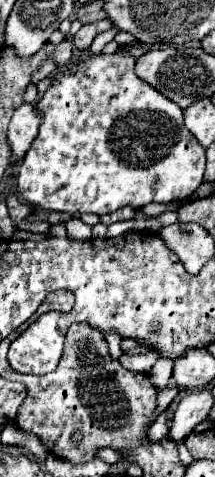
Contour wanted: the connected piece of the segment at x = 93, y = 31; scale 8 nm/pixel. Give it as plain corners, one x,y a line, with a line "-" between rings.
102,19
102,21
90,23
90,25
82,25
82,27
80,27
80,31
74,35
72,43
74,43
74,47
76,47
76,49
86,51
86,49
88,49
88,45
94,41
94,37
96,37
98,33
106,31
106,29
110,29
110,19

